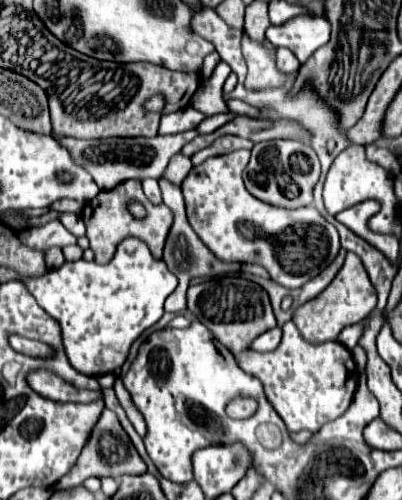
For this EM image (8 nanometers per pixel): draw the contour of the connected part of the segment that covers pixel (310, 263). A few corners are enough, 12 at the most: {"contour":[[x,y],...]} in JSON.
{"contour":[[250,152],[182,182],[188,222],[224,262],[300,288],[340,252],[314,206],[286,210],[242,182]]}

